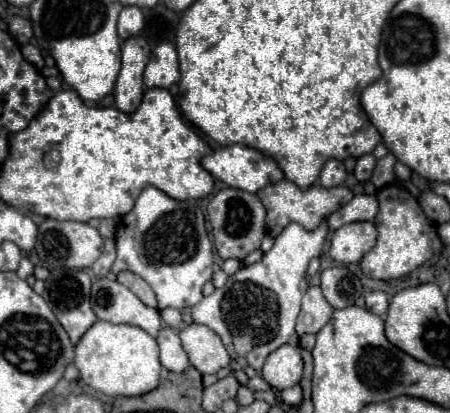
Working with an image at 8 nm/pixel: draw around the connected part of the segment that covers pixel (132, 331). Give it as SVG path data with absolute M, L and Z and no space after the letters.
M95 322L89 332L75 346L73 364L81 372L81 380L97 392L107 396L141 396L159 386L161 362L157 340L151 338L141 328L129 324L105 324Z

